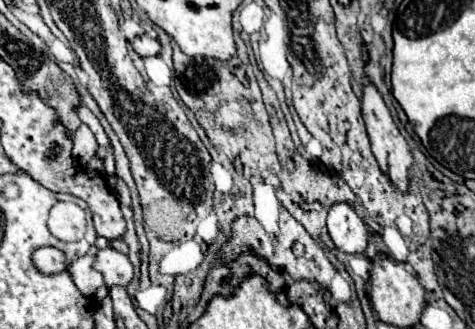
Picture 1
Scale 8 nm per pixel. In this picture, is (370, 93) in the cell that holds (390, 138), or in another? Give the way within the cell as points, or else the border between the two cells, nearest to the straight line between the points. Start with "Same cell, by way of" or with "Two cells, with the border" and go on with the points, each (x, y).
Same cell, by way of (386, 129)

